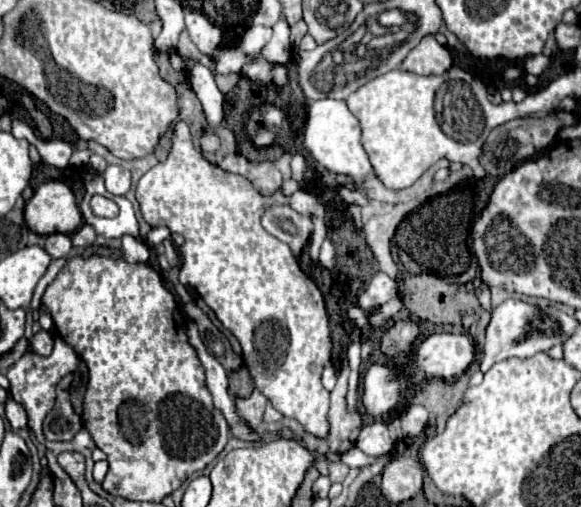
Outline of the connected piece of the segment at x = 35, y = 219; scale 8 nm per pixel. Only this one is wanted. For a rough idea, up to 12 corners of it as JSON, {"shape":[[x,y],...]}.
{"shape":[[45,181],[25,205],[39,235],[71,235],[83,221],[73,191]]}

